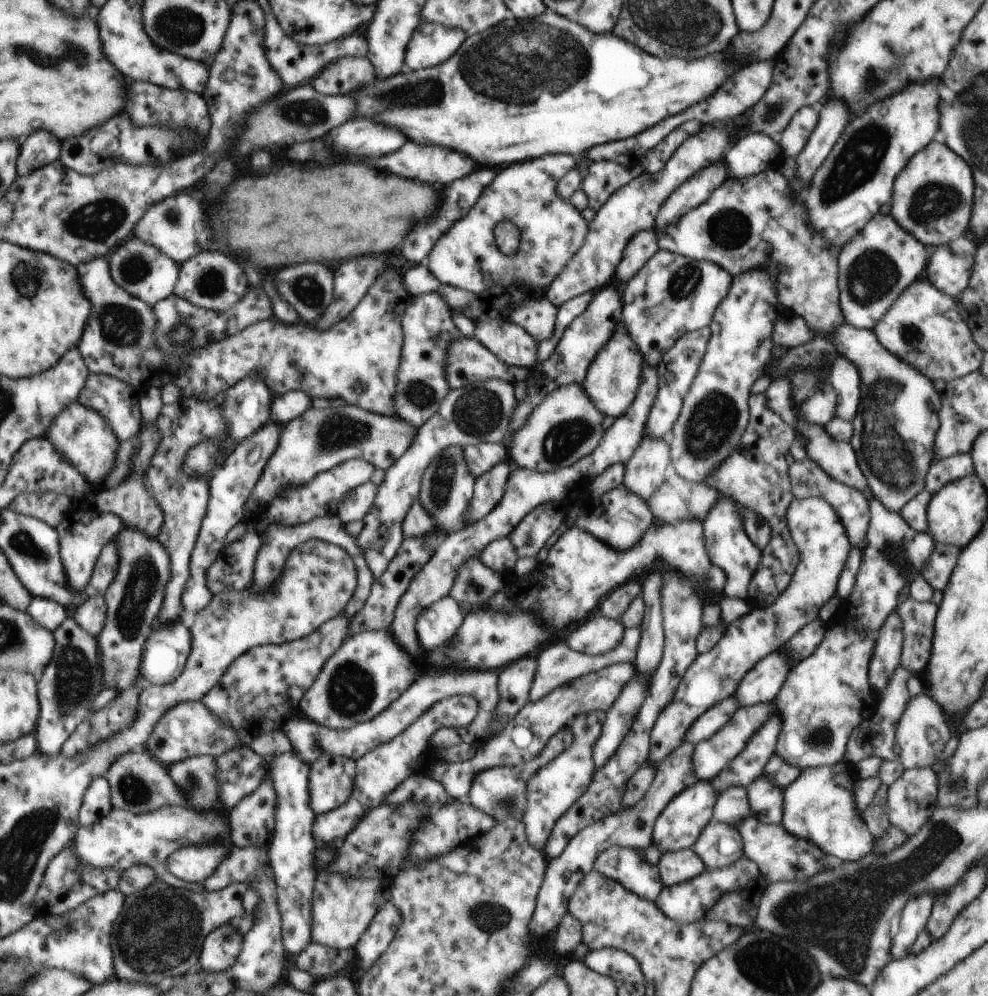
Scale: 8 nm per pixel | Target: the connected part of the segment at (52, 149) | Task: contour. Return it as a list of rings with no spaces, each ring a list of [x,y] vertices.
[[[34,132],[34,136],[30,136],[22,146],[22,156],[17,162],[18,175],[30,175],[38,168],[53,164],[60,156],[60,140],[56,140],[56,136],[48,132]]]

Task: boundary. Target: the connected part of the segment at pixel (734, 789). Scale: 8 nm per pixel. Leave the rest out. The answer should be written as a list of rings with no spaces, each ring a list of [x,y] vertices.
[[[732,786],[718,795],[713,810],[714,820],[736,827],[751,815],[748,794],[743,787]]]

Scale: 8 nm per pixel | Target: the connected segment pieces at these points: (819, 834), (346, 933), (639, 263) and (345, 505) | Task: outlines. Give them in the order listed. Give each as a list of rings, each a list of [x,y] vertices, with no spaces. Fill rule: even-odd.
[[[841,761],[833,766],[806,768],[800,776],[784,789],[783,830],[792,836],[814,840],[827,856],[840,861],[858,860],[873,852],[875,845],[872,834],[863,818],[858,816],[854,802],[854,782],[858,780],[850,762]]]
[[[320,872],[314,886],[312,900],[312,942],[326,944],[336,950],[355,948],[363,937],[371,920],[378,910],[391,901],[390,881],[383,877],[377,879],[350,878],[336,872]]]
[[[654,230],[636,232],[624,248],[622,261],[616,268],[616,278],[624,284],[628,283],[628,280],[632,280],[636,276],[636,272],[654,256],[656,248],[658,248],[658,244]]]
[[[369,481],[354,488],[353,491],[346,492],[337,511],[341,522],[347,524],[363,520],[374,503],[376,491],[377,487]]]

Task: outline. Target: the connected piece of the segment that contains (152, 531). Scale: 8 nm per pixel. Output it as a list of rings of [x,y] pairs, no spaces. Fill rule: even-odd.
[[[133,465],[124,482],[115,488],[93,489],[92,493],[86,497],[85,502],[96,507],[98,511],[110,512],[120,517],[124,527],[138,528],[138,530],[146,532],[152,540],[156,540],[160,533],[160,526],[162,526],[162,510],[156,504],[156,500],[150,496],[144,480],[146,480],[144,472]]]

